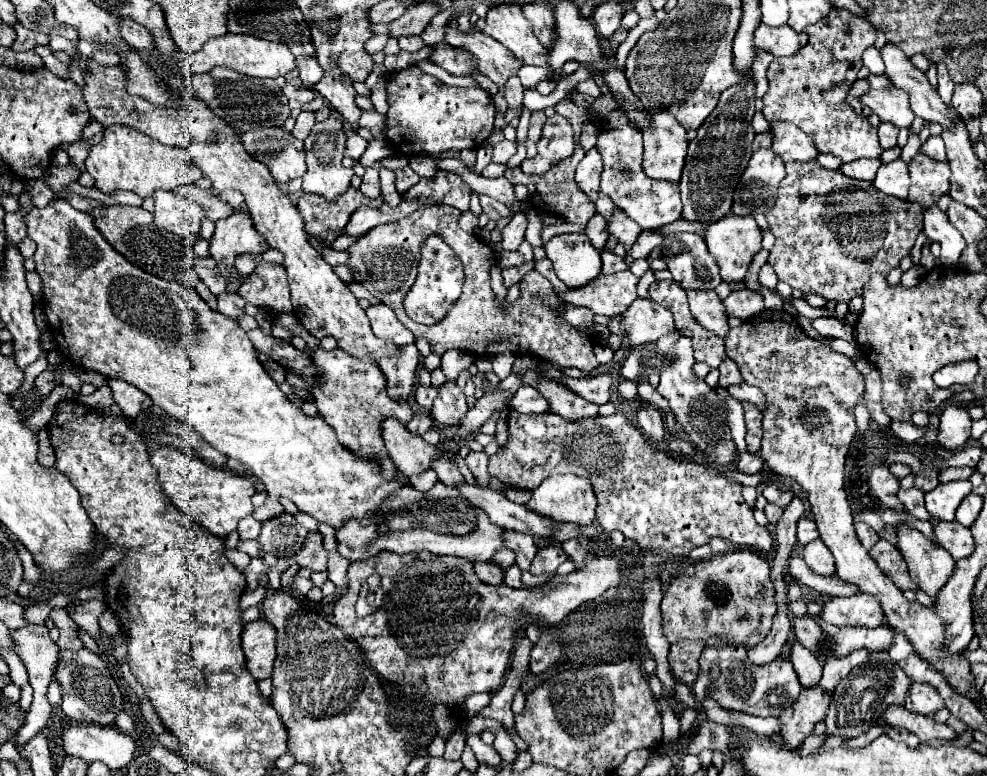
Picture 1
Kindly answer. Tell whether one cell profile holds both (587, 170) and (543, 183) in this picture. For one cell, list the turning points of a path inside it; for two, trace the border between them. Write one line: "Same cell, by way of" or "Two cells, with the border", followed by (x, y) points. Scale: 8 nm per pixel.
Two cells, with the border (585, 153), (584, 158), (577, 165), (575, 179), (577, 187), (580, 187), (581, 191), (584, 191), (585, 195), (588, 195), (588, 198), (594, 201)

